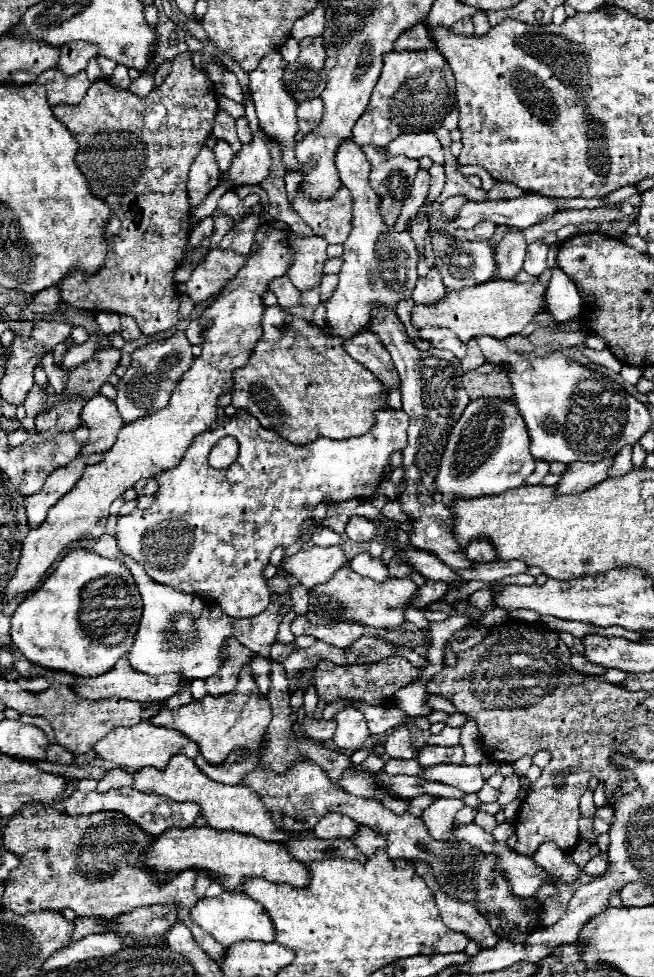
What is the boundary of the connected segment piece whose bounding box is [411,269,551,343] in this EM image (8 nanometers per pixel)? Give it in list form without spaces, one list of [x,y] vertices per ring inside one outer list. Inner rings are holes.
[[[545,269],[533,285],[497,279],[489,281],[487,285],[477,285],[463,291],[447,291],[447,297],[435,307],[415,305],[411,321],[417,329],[427,325],[447,327],[453,333],[457,333],[457,337],[463,343],[467,343],[471,337],[479,333],[487,333],[495,339],[505,339],[521,333],[537,313],[545,311],[545,289],[549,285],[549,279],[551,279],[551,269]]]

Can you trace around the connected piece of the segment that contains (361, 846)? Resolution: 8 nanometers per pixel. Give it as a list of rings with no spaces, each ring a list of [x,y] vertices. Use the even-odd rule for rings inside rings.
[[[359,827],[359,841],[353,841],[353,843],[367,857],[373,857],[377,849],[387,847],[387,841],[383,841],[383,837],[379,837],[379,833],[375,833],[375,831],[367,829],[367,827]]]

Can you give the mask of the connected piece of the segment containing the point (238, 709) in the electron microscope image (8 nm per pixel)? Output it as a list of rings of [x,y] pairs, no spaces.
[[[245,665],[231,693],[223,697],[207,695],[203,701],[191,701],[189,705],[177,711],[161,711],[157,717],[151,719],[151,723],[181,731],[185,737],[189,737],[199,745],[199,751],[203,753],[209,765],[221,765],[237,749],[243,749],[249,755],[257,755],[261,749],[261,741],[267,733],[267,727],[271,723],[271,717],[273,715],[269,699],[259,693],[255,681],[251,679],[251,667]]]

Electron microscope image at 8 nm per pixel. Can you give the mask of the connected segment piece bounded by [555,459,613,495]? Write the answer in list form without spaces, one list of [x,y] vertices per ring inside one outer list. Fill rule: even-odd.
[[[575,461],[565,471],[563,479],[557,483],[557,495],[571,495],[571,493],[583,493],[591,489],[593,485],[607,479],[607,471],[611,467],[611,461],[599,461],[599,463],[581,463]]]

